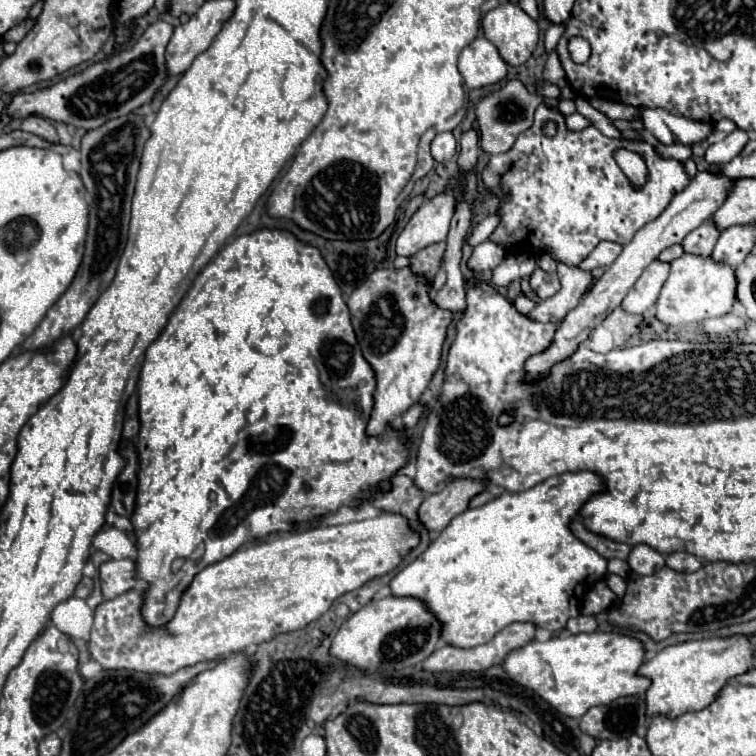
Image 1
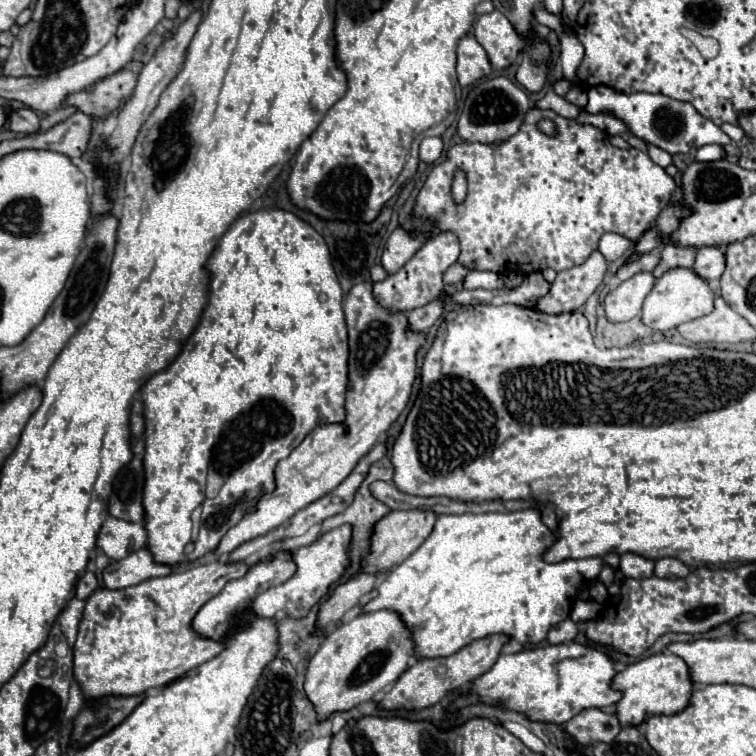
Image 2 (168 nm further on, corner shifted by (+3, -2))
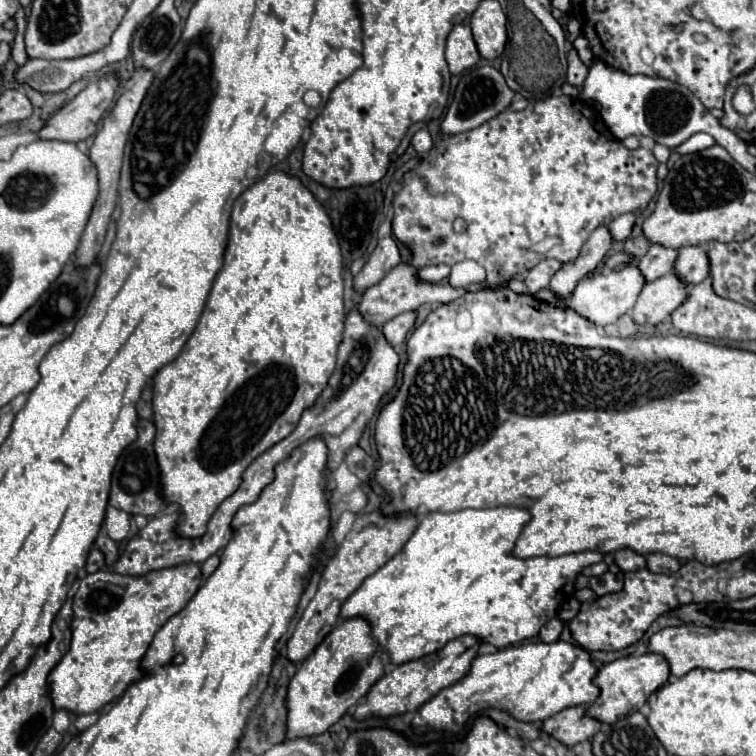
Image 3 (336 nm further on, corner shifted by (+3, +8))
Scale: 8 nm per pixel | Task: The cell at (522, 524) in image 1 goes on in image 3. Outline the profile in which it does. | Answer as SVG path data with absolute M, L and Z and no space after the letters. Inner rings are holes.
M514 506L458 510L458 512L432 512L426 514L416 526L404 548L388 560L378 572L368 576L362 586L342 604L340 616L344 620L364 618L372 628L372 638L384 646L392 664L404 664L432 654L448 640L464 634L476 636L496 648L521 643L538 634L538 630L552 620L560 606L574 596L574 582L582 568L602 562L600 552L566 554L558 558L530 558L522 560L512 556L512 546L520 536L530 514Z

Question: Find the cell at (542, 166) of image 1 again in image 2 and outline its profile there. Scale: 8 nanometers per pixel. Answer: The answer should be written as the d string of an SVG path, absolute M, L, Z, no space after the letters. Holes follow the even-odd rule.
M536 106L530 108L526 120L524 120L524 128L520 128L520 132L516 136L512 136L512 140L508 140L508 144L498 144L496 148L488 148L488 144L470 144L470 142L462 142L462 144L456 144L448 150L448 160L434 166L434 170L430 172L426 184L422 186L418 198L416 198L416 216L424 216L424 218L434 218L434 222L440 226L440 230L450 230L454 232L458 238L460 238L460 246L462 246L462 252L460 252L460 258L458 262L462 262L464 266L468 268L474 268L474 270L492 270L492 272L500 272L504 274L504 270L512 270L512 272L538 272L538 270L544 270L544 268L554 268L556 272L560 270L566 270L566 268L572 268L576 264L582 264L598 246L598 240L602 234L606 232L616 232L624 238L628 238L632 244L642 236L642 232L656 220L656 216L662 212L664 206L670 204L672 200L672 194L676 190L676 182L672 176L666 174L664 168L660 168L658 164L654 164L646 152L642 150L636 150L636 148L628 148L628 150L620 150L616 146L612 146L606 138L604 132L600 132L598 128L594 126L584 126L584 124L578 124L576 120L568 120L568 118L562 118L560 114L556 114L554 110L540 110ZM542 118L550 118L554 120L558 132L556 136L546 136L542 134L538 128L536 128L536 122L542 120ZM462 168L466 174L468 174L468 198L464 200L464 204L454 204L452 202L452 196L450 196L450 184L452 184L452 176L454 172Z

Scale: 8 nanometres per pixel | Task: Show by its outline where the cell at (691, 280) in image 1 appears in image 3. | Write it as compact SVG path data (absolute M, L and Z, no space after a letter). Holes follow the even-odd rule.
M674 272L658 278L642 288L632 308L632 320L636 324L660 324L684 302L684 294L688 294L686 284L680 282Z

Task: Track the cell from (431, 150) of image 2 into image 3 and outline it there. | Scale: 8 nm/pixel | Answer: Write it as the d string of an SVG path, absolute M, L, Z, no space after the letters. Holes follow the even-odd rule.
M418 130L412 138L412 146L418 154L426 154L432 148L432 136L428 134L428 130Z

